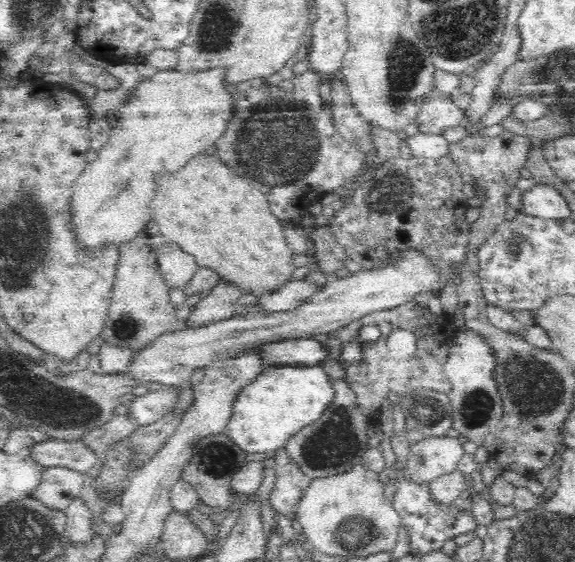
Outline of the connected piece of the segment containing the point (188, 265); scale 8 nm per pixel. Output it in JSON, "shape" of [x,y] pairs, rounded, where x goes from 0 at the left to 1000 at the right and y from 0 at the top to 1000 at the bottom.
{"shape":[[[304,431],[283,434],[275,443],[275,470],[296,512],[322,518],[346,479],[346,466],[334,452],[317,445]]]}

